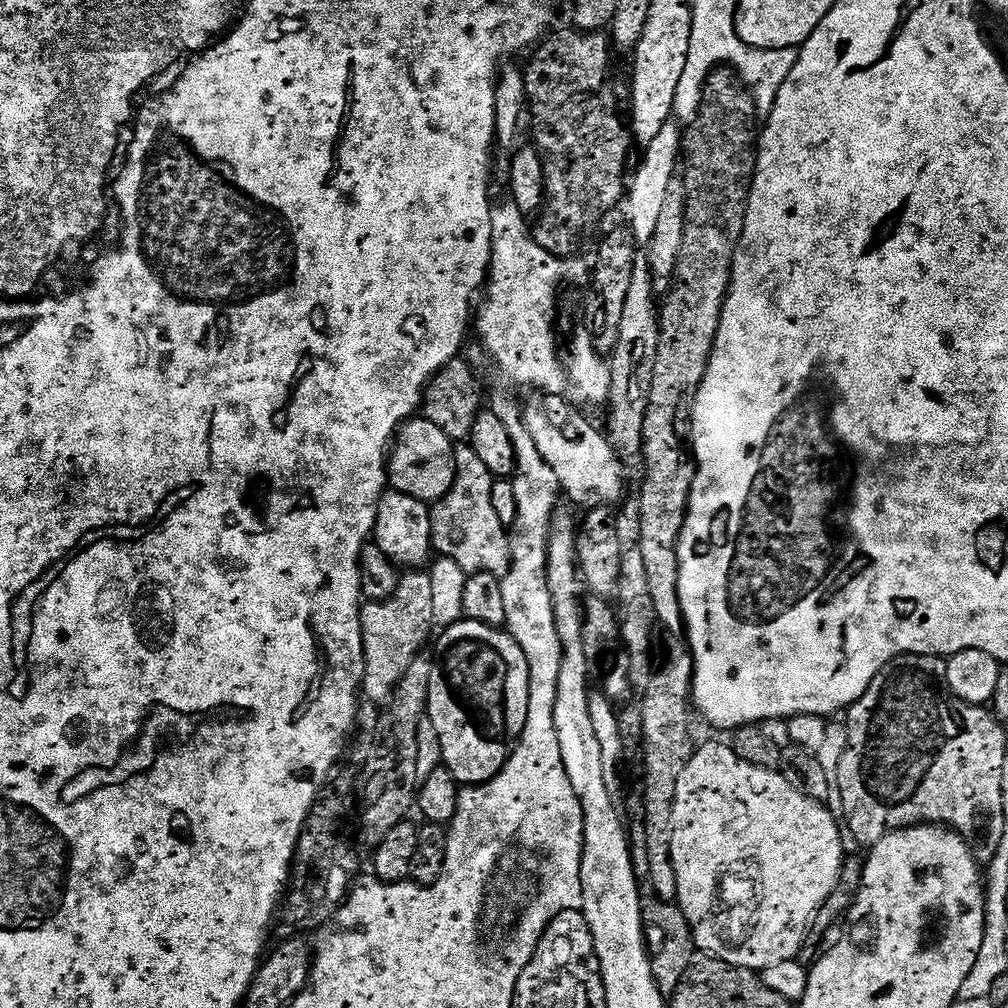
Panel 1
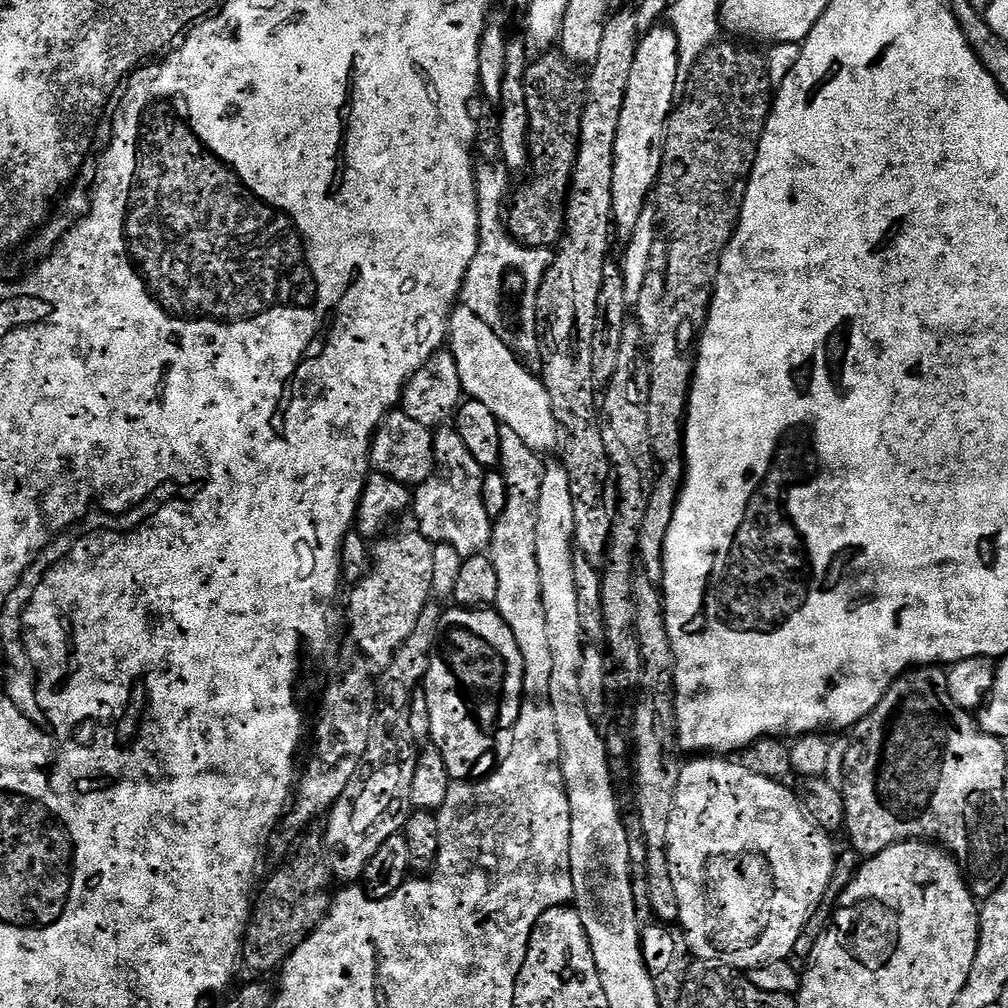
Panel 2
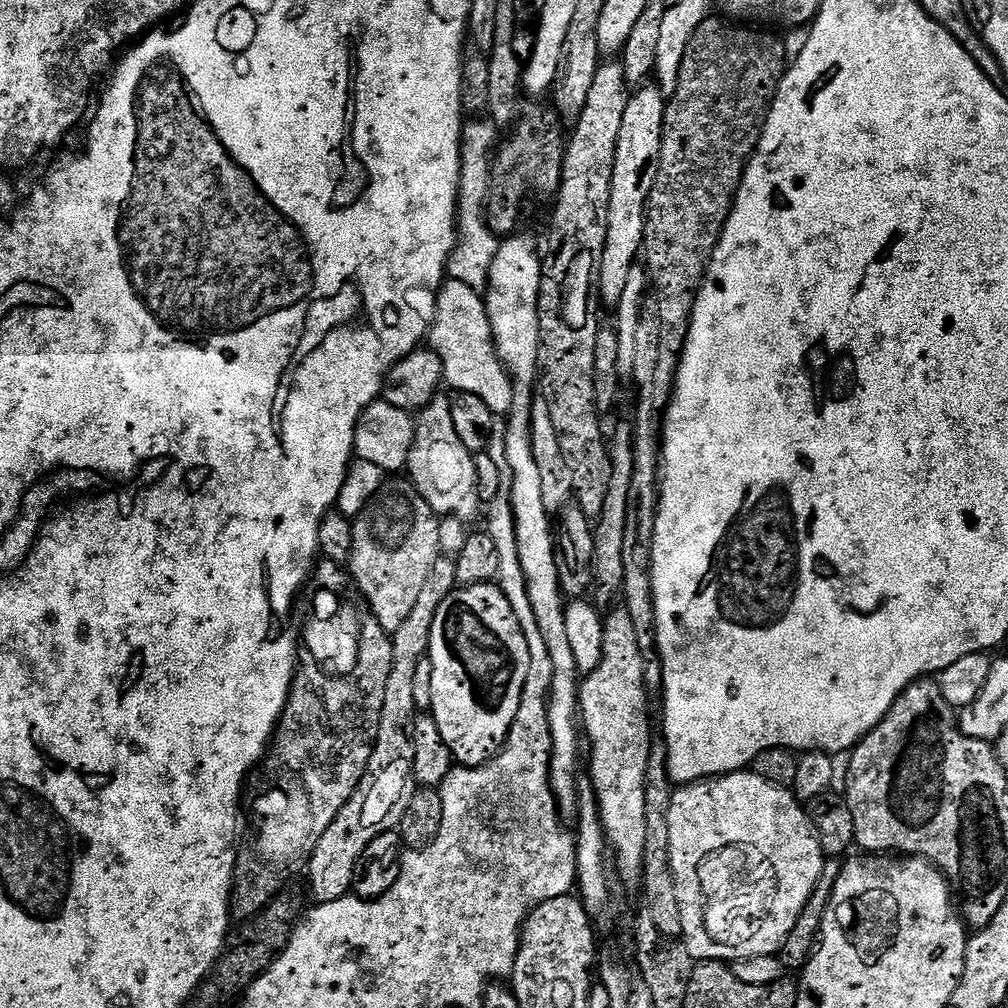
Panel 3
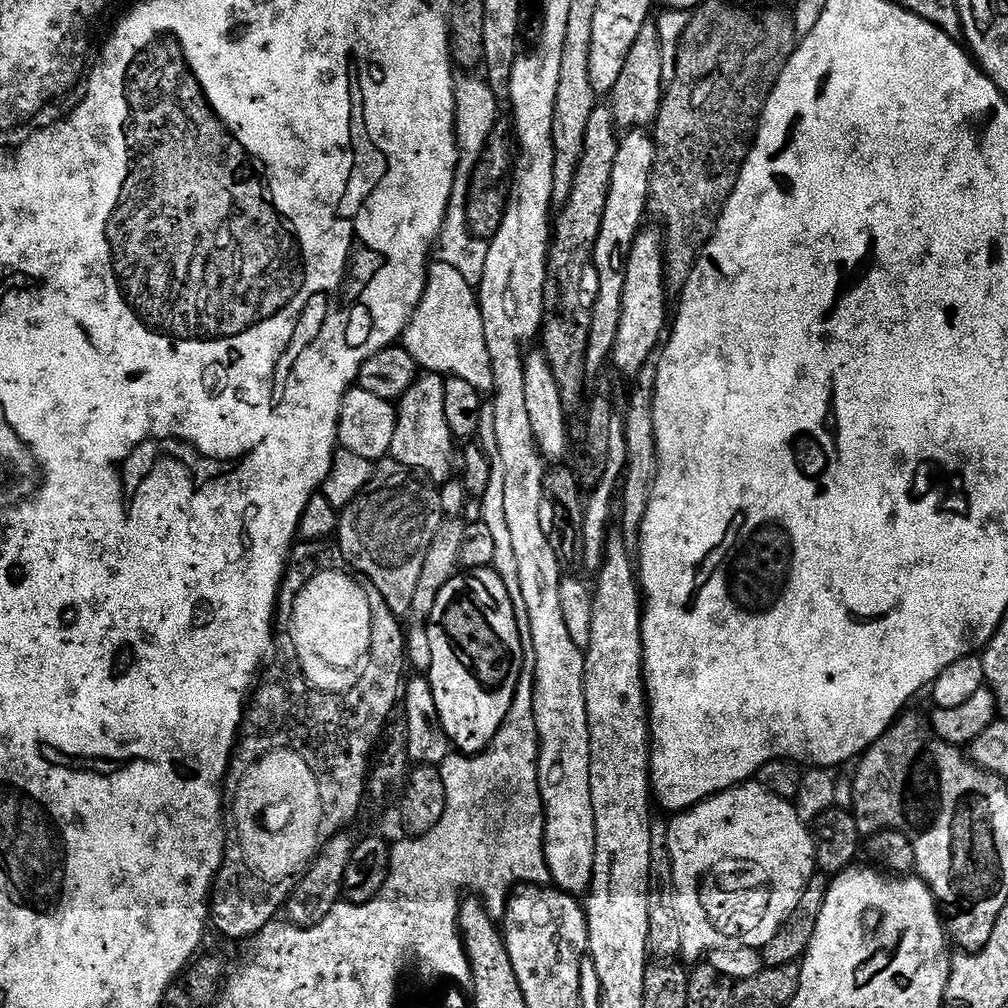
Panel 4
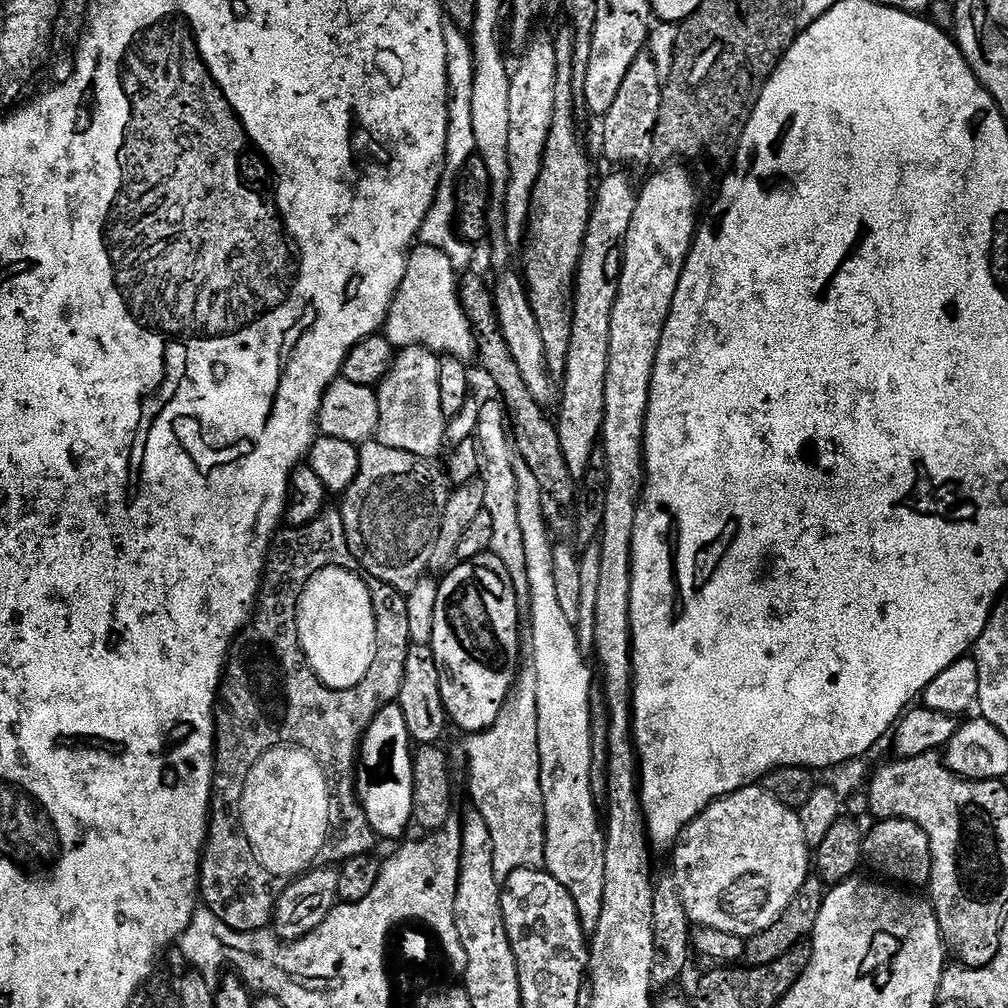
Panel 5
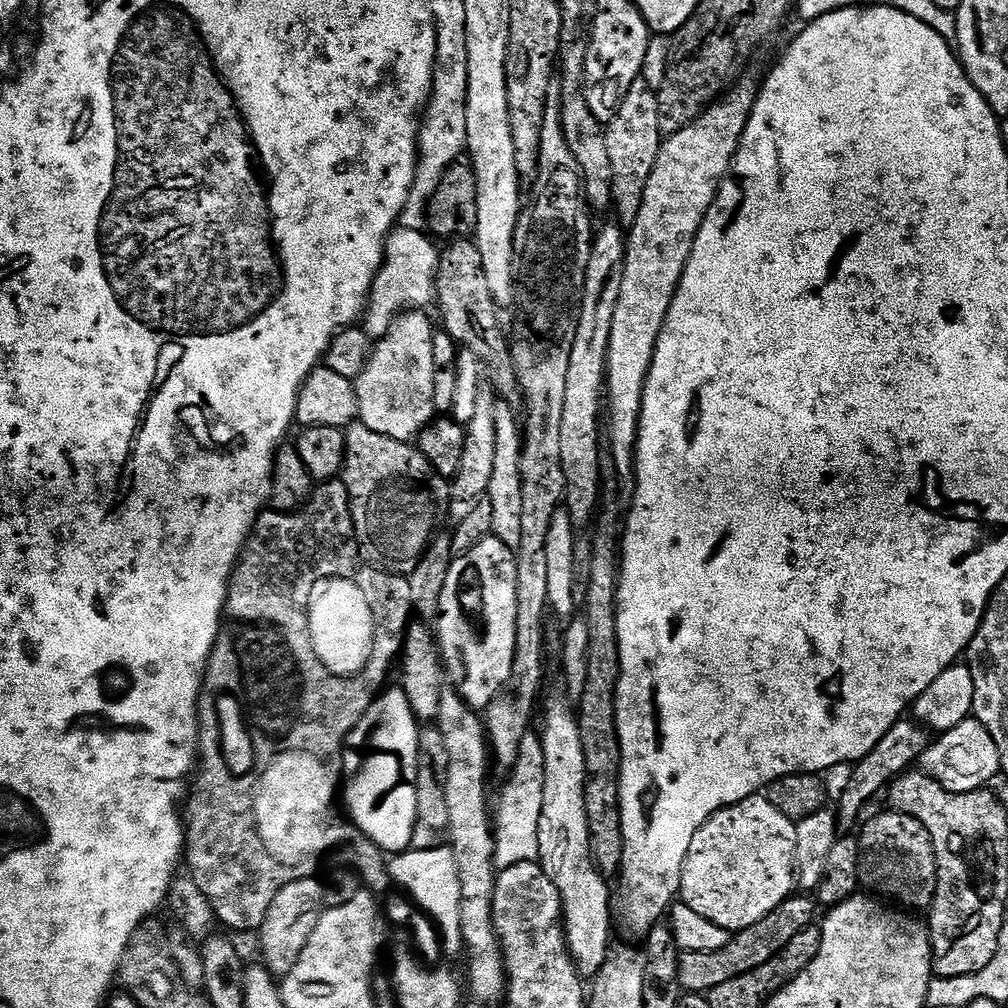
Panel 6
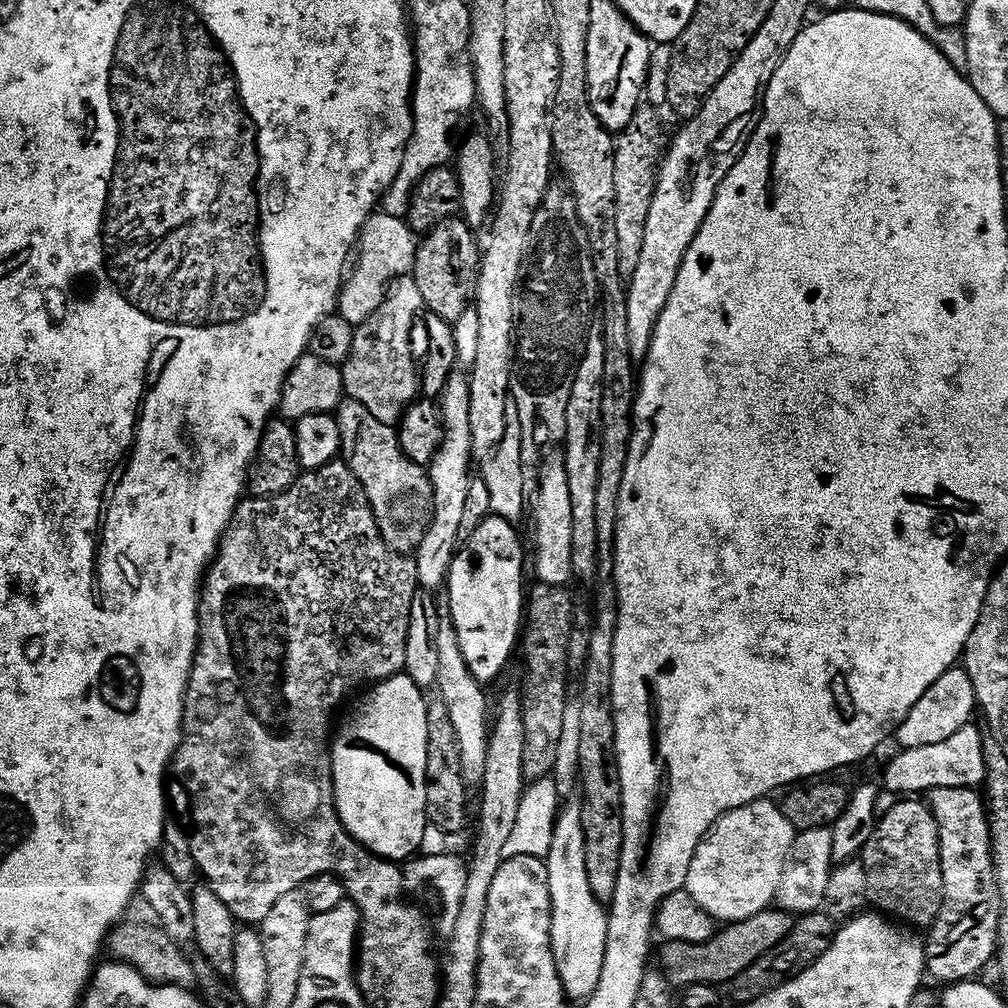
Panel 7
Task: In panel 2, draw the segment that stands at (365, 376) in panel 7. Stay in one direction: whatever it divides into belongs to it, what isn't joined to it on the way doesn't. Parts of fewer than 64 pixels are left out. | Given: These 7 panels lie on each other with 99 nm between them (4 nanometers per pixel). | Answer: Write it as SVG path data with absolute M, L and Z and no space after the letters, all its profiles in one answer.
M441 426L435 429L432 437L432 451L436 469L414 492L414 513L416 512L416 520L420 523L417 524L418 530L427 540L432 541L433 545L452 546L464 558L483 553L491 545L494 523L494 520L488 516L486 507L483 506L485 469L481 468L478 462L474 462L474 454L466 450L466 445L462 443L462 438L456 433L455 427Z

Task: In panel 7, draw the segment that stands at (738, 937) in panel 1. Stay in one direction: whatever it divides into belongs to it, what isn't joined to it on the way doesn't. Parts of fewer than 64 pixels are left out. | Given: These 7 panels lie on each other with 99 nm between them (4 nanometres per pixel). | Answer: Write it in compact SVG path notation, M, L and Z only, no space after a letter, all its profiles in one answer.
M768 798L755 800L726 813L705 834L690 862L684 888L717 922L737 924L773 907L776 891L794 852L798 830L786 818L783 807L772 802Z

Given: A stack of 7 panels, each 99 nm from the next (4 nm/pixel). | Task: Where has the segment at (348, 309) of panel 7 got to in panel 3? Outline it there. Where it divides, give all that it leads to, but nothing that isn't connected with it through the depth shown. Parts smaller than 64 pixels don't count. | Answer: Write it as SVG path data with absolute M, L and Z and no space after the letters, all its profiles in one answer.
M445 279L436 296L436 317L426 337L442 360L444 384L456 392L478 394L493 414L512 411L512 382L496 353L485 297L477 289L457 280Z

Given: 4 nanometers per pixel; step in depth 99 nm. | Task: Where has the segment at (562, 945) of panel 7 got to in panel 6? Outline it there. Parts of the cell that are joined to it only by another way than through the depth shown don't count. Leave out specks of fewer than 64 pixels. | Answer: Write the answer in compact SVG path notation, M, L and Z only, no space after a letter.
M567 699L556 700L548 708L544 716L544 732L540 736L544 751L544 801L542 802L542 818L538 822L538 846L544 873L558 886L560 897L564 903L564 930L568 938L568 952L581 977L592 978L608 961L610 947L608 939L612 936L612 920L614 924L614 904L610 899L609 881L596 868L590 848L590 826L586 814L586 754L582 750L582 734L580 722L573 705Z

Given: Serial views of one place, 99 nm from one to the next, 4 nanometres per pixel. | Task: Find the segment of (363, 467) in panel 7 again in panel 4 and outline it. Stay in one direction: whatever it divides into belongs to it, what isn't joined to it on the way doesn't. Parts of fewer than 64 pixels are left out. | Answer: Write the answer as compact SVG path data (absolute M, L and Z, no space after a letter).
M385 458L376 464L376 473L362 494L340 512L338 541L345 562L357 568L368 584L378 586L382 598L386 598L386 606L401 618L411 613L414 590L426 563L426 550L430 550L434 534L438 534L446 519L440 492L427 492L420 488L419 482L409 468Z

